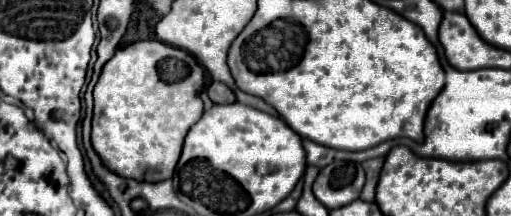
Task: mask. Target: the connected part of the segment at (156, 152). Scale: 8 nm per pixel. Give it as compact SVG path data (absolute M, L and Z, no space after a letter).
M157 39L137 41L117 51L103 67L101 77L93 89L93 131L91 145L107 165L119 177L159 183L173 177L175 165L181 155L183 139L193 123L203 115L203 101L199 97L203 89L203 67L183 49L167 45Z

